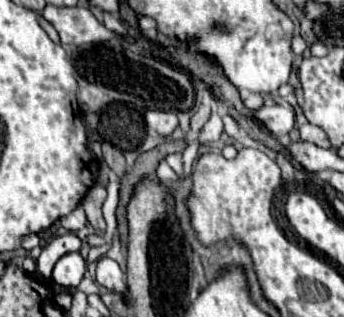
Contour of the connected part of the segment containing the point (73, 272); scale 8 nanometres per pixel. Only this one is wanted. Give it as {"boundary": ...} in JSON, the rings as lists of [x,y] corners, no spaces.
{"boundary":[[[72,252],[72,254],[62,256],[56,262],[54,272],[52,272],[52,280],[60,286],[76,288],[82,282],[84,272],[86,272],[86,260],[78,252]]]}

